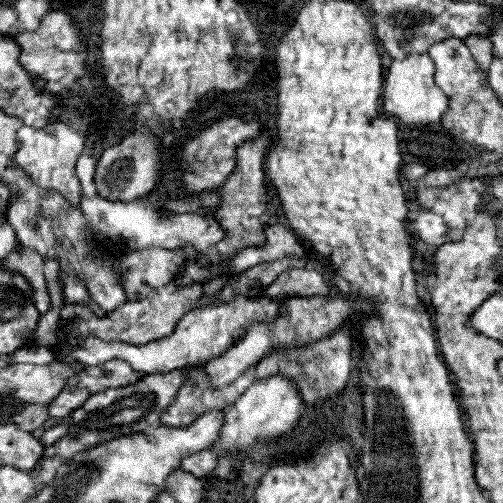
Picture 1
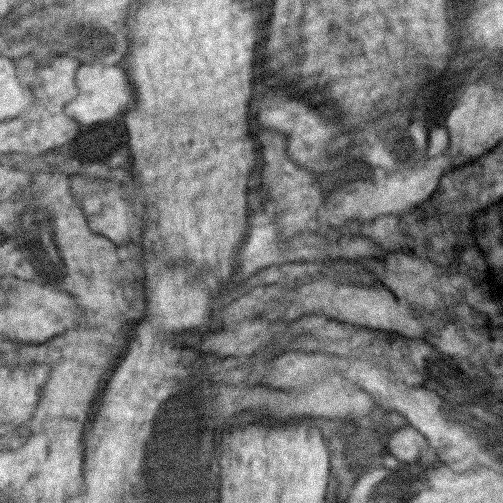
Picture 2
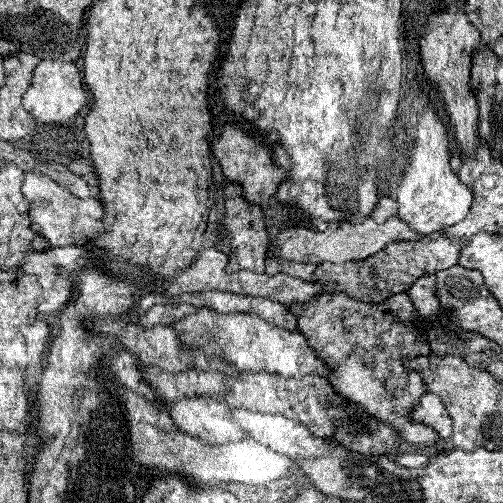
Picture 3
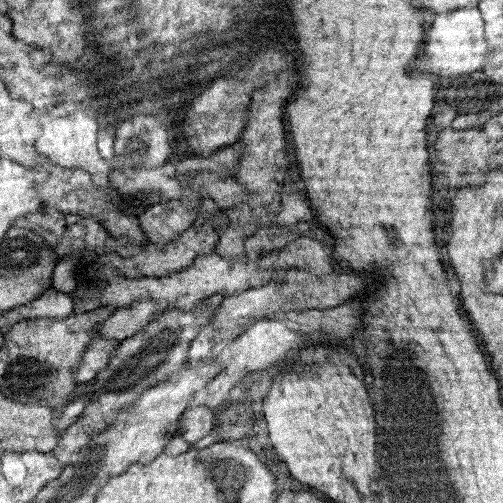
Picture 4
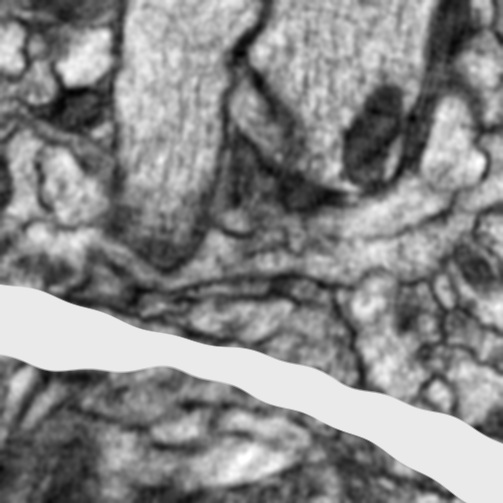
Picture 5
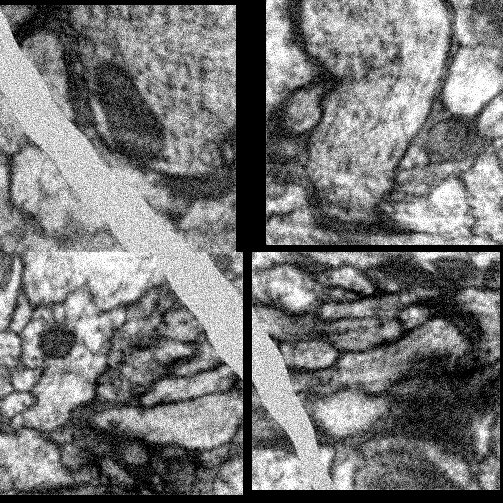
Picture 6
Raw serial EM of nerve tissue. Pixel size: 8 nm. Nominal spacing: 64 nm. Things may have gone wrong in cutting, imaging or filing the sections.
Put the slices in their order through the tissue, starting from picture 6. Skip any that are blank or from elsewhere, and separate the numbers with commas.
6, 5, 3, 2, 1, 4

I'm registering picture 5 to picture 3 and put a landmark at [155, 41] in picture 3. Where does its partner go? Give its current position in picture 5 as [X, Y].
[199, 3]

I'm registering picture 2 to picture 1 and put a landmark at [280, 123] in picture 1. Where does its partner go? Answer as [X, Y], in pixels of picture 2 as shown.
[245, 111]

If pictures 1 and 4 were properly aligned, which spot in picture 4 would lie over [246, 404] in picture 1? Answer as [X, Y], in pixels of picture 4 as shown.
[256, 333]

